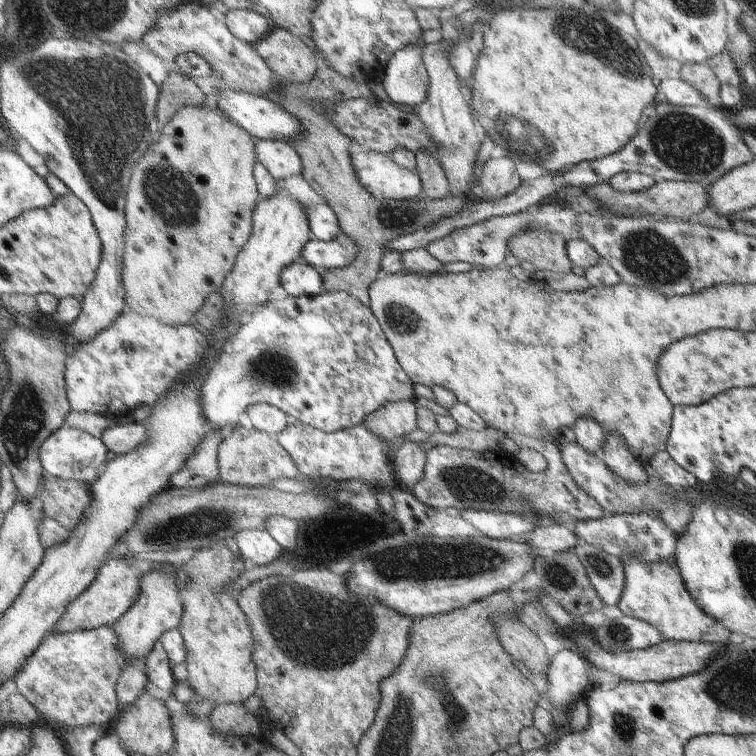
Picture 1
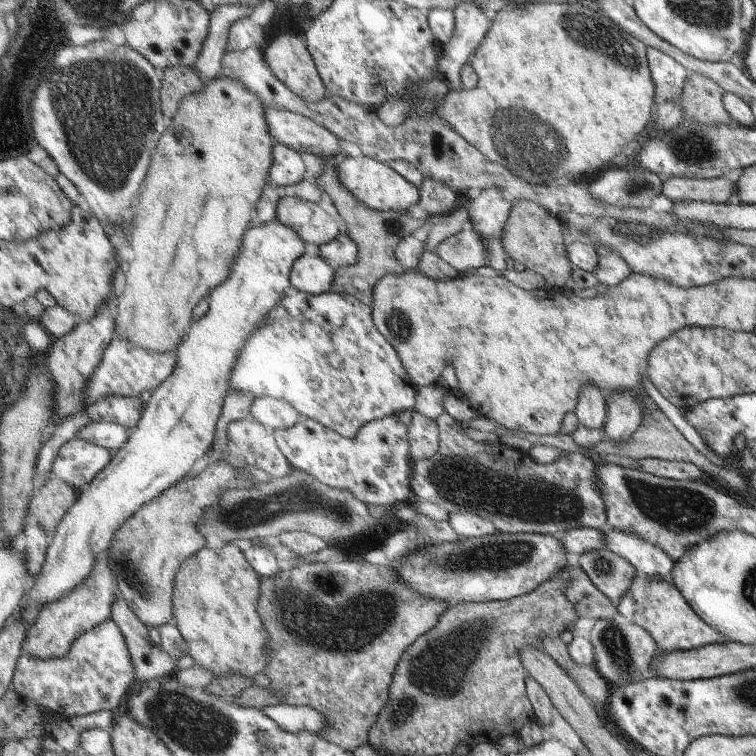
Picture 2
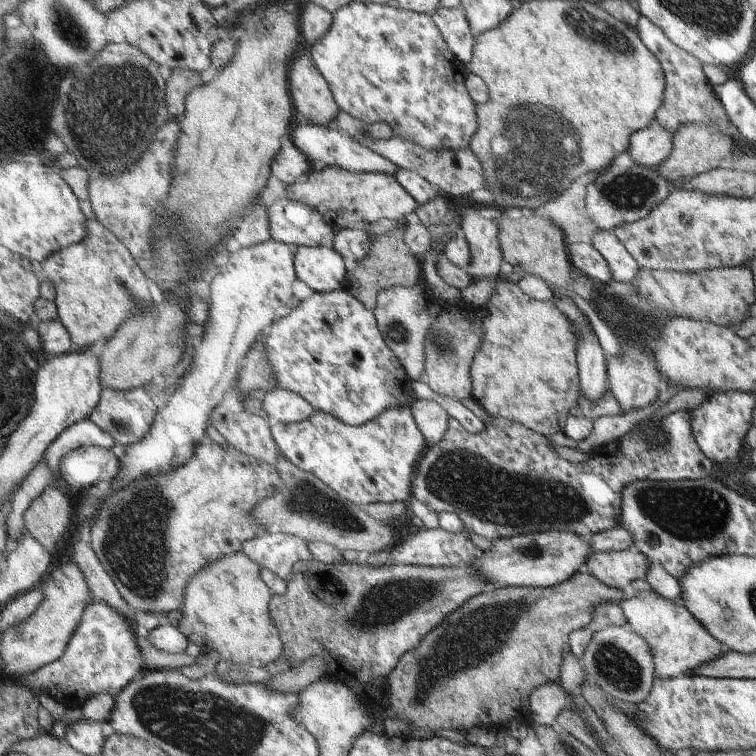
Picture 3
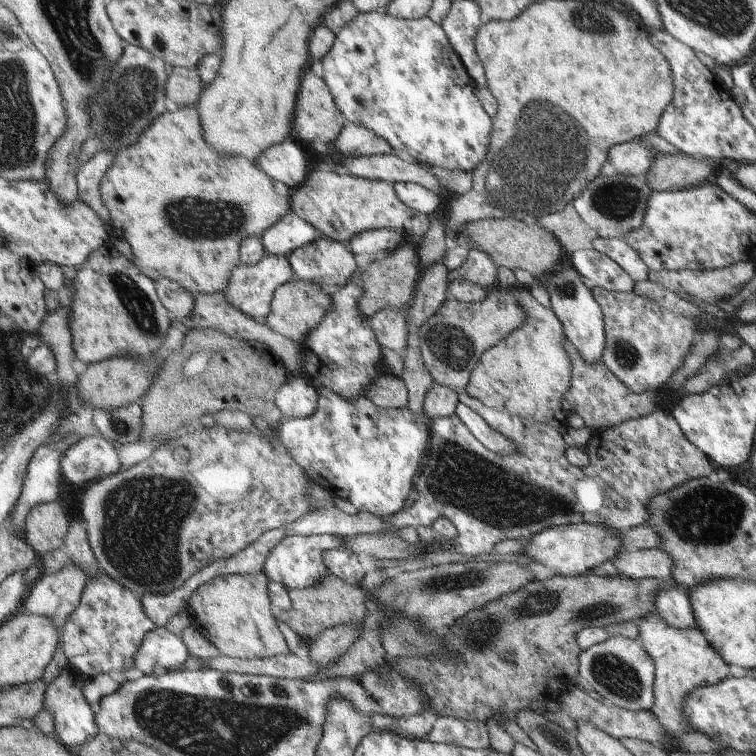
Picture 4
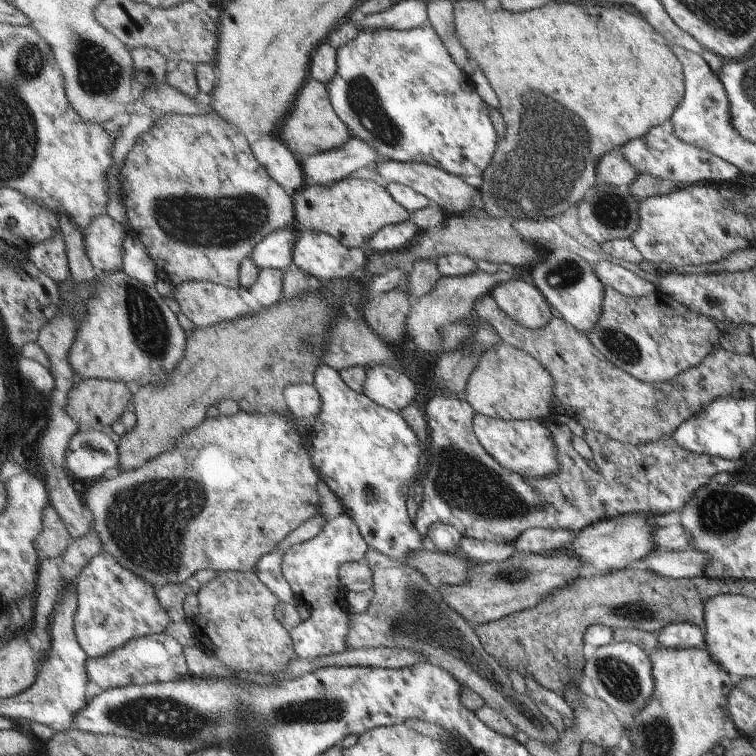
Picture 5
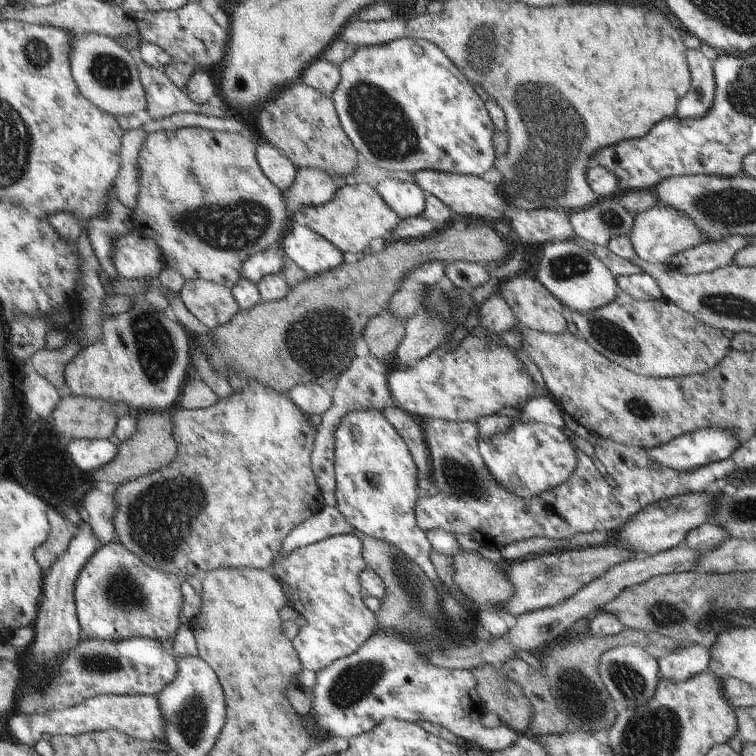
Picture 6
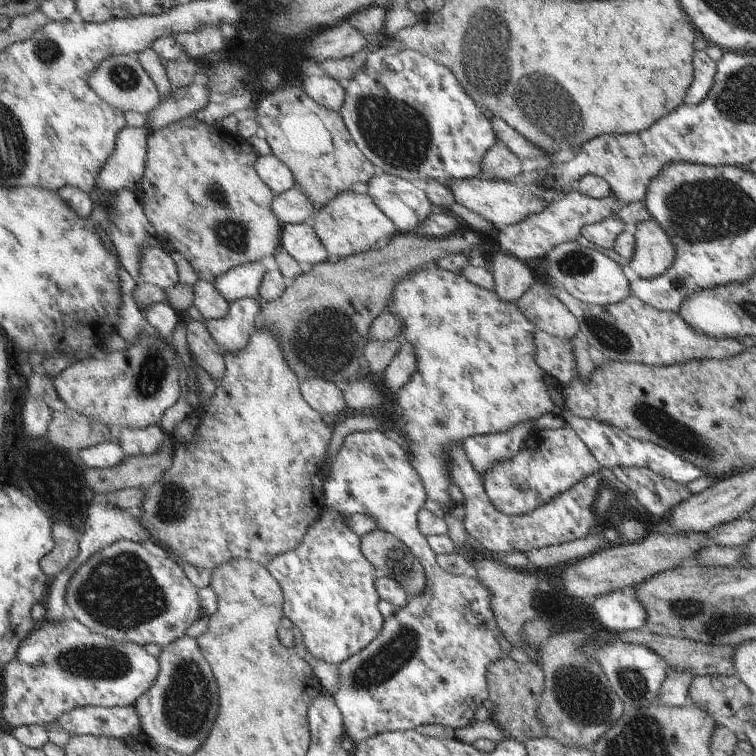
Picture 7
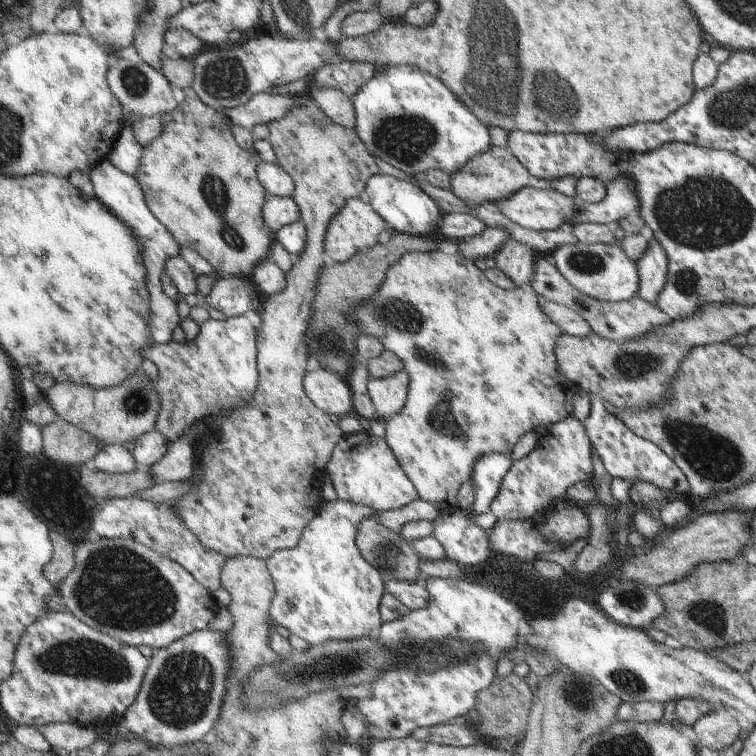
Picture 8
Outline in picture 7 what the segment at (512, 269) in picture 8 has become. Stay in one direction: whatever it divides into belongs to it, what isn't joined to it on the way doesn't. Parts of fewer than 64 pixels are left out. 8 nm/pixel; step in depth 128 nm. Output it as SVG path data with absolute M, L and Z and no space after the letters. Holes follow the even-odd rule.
M501 250L497 253L490 251L487 259L492 272L492 290L500 302L516 302L532 286L532 273L523 262L504 254Z

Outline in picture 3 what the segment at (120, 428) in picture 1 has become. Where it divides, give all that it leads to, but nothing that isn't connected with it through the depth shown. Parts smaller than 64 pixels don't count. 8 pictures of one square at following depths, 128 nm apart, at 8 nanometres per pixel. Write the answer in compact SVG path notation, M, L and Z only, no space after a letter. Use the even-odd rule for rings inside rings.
M89 419L75 423L61 433L61 436L47 448L44 459L47 460L49 468L55 472L55 481L61 476L60 460L73 450L81 447L97 446L101 448L112 448L115 440Z

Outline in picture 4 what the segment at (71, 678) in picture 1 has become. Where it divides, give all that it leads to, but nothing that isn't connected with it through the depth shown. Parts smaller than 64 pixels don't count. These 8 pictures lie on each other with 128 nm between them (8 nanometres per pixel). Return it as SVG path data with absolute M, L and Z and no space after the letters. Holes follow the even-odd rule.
M100 569L95 578L88 578L79 608L63 627L62 646L67 665L77 676L85 676L85 679L107 674L111 678L124 680L127 670L134 667L133 656L137 648L143 643L144 636L154 628L157 626L153 620L149 620L149 616L141 610L140 599Z

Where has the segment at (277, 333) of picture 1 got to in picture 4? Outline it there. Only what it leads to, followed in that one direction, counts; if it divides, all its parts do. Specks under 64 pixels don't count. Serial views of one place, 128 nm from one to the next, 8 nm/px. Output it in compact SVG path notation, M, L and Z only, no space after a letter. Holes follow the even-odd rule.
M348 281L341 290L331 294L331 310L325 312L321 322L309 330L299 348L301 348L301 374L315 389L325 386L343 400L353 400L363 395L365 388L381 374L389 374L387 366L381 366L381 351L368 318L357 310L357 304L363 294L360 284Z

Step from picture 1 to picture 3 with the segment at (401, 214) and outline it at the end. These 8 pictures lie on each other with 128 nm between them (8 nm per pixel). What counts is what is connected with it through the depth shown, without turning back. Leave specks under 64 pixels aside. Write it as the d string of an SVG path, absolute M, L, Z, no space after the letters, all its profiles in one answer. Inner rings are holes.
M401 223L395 226L392 232L387 232L387 234L377 236L377 234L371 233L371 246L369 246L369 252L367 252L361 260L358 260L351 270L346 270L342 288L356 297L365 308L372 310L376 307L377 294L384 291L385 288L393 288L393 286L415 286L415 283L420 280L421 261L419 258L413 256L413 254L409 252L409 248L405 246L404 224Z

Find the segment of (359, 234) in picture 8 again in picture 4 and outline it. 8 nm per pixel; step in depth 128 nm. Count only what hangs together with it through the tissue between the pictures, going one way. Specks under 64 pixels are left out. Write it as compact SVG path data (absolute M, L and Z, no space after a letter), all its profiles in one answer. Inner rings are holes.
M312 170L308 179L305 178L290 192L290 210L314 226L320 236L337 242L349 242L359 232L373 229L406 231L408 220L417 213L397 198L393 185L388 182L339 175L331 171Z

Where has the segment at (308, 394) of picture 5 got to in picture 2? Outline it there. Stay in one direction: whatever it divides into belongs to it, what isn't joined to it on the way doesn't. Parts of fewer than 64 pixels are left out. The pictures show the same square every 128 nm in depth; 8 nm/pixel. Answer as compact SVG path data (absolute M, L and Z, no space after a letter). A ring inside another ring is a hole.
M265 396L253 399L249 415L261 426L273 431L292 427L301 418L300 413L285 400Z

